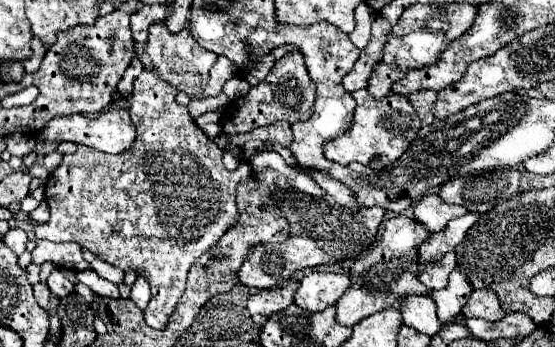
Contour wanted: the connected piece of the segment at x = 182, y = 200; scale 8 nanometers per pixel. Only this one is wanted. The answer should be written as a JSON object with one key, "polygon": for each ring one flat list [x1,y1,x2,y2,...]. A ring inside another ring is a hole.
{"polygon":[[143,71,135,83,133,83,133,93,129,95,129,113,131,113,131,121,133,121,133,127,137,131,137,137,133,141,133,149,129,151,123,151,121,155,109,155,109,153,103,153,103,151,97,151,93,147,85,147,83,143,77,145,77,151,71,153,71,155,63,155,63,161,61,165,49,175,47,183,45,183,45,201,51,209,51,219,45,223,45,225,37,225,35,227,35,235,37,239,49,239,49,241,55,241,55,243,65,243,65,241,73,241,73,243,79,243,83,247,87,247,89,251,97,253,103,257,103,261,107,263,113,263,117,265,119,269,123,271,129,271,129,269,135,269,137,273,145,273,147,275,147,281,151,285,151,301,145,309,145,321,149,327,153,329,163,329,169,315,173,313,175,305,179,303,183,291,185,291,185,279,187,279,187,273,191,269,191,265,195,263,197,257,201,257,205,251,209,251,221,237,223,233,237,223,237,187,241,183,241,179,247,179,251,175,251,165,249,163,241,163,241,171,227,171,221,163,221,149,215,147,215,143,211,139,207,139,207,135,195,125,195,121,191,119,191,115,187,113,187,107,181,107,175,103,175,95,177,95,177,89,171,87,167,81,163,81,161,77,157,77,153,71]]}

